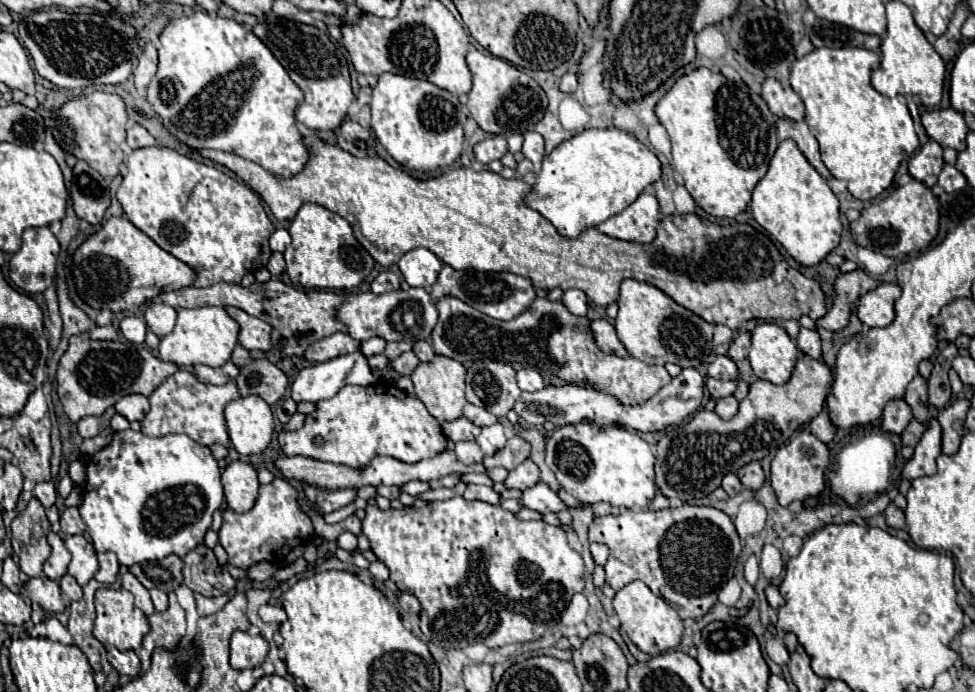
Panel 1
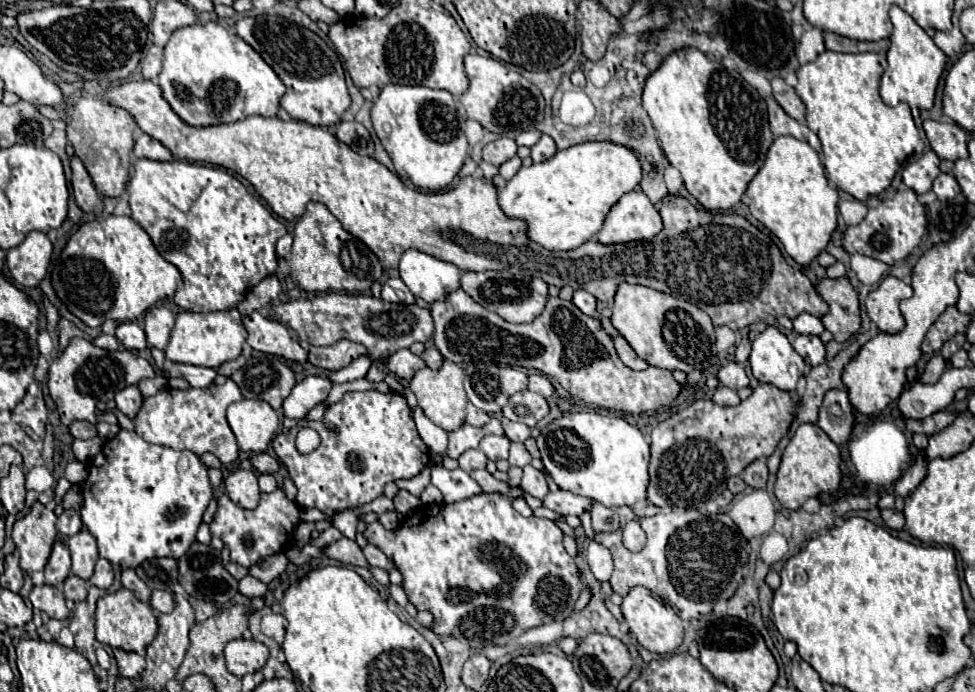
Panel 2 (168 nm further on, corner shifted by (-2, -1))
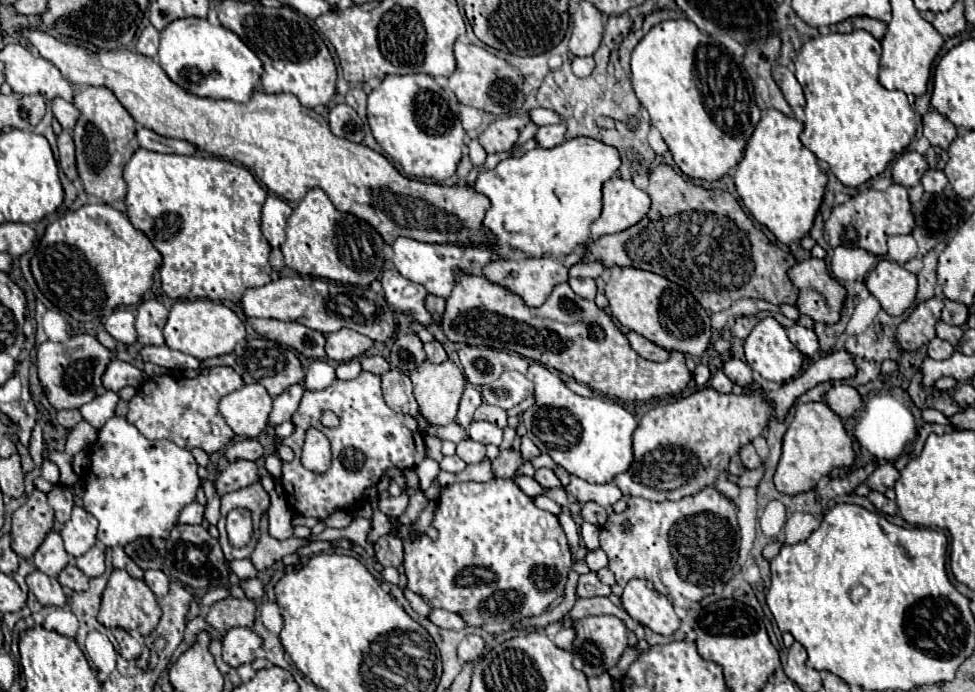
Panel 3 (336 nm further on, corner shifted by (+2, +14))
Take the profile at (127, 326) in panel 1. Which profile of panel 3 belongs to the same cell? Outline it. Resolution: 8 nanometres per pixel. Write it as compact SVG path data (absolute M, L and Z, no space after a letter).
M115 310L105 322L105 330L123 344L133 344L137 340L135 316L129 310Z

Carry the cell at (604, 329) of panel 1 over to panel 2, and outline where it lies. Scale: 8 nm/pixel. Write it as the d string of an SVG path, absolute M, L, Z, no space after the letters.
M621 335L613 337L613 341L615 341L615 349L617 349L619 359L621 359L627 367L631 367L631 369L635 369L635 371L649 369L649 363L647 363L645 359L641 359L641 357L633 351L633 347L631 347L631 345L621 337Z

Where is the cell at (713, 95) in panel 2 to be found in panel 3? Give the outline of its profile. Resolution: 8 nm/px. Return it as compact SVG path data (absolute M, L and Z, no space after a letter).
M667 20L657 24L635 46L631 56L631 82L641 106L649 112L651 124L661 132L675 164L689 178L715 182L721 180L743 156L743 148L759 124L761 110L755 104L753 82L741 58L727 52L723 44L697 30L691 20Z

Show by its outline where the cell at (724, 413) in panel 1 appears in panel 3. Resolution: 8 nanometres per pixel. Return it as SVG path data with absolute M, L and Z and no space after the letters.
M719 370L713 378L711 378L711 386L717 390L717 392L723 392L723 394L727 394L727 392L731 392L731 388L733 388L733 382Z

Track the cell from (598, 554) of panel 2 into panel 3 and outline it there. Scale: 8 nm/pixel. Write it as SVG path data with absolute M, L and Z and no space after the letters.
M597 548L597 550L589 550L587 556L585 556L585 562L587 562L589 570L595 570L595 572L597 572L599 568L607 566L607 554L605 554L601 548Z

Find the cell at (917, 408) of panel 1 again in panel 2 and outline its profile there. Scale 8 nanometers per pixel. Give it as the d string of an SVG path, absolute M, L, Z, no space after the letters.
M937 353L937 355L933 355L931 357L931 361L927 363L927 367L925 367L925 373L921 375L921 383L937 383L939 381L939 377L941 377L941 373L945 371L945 367L947 367L947 361L943 359L943 355L941 353Z

